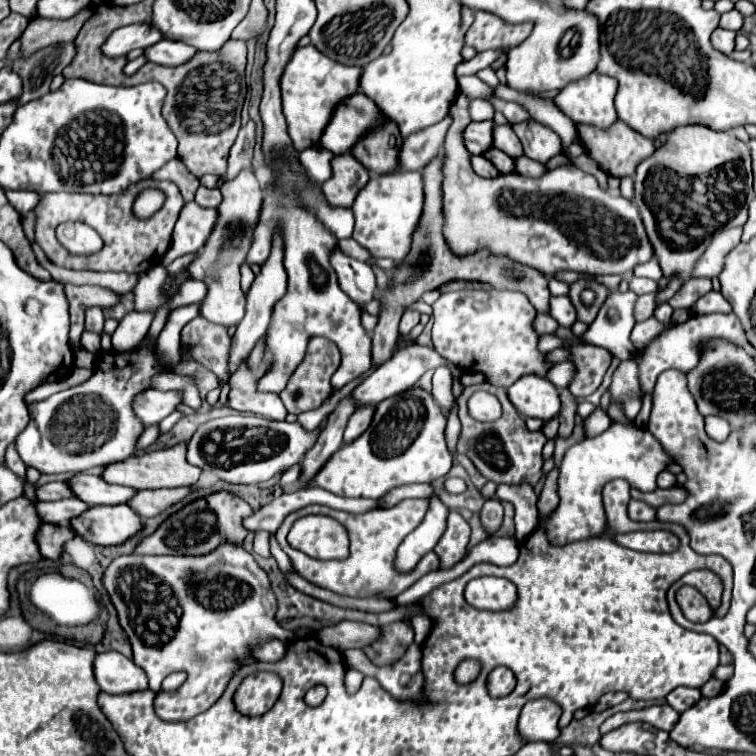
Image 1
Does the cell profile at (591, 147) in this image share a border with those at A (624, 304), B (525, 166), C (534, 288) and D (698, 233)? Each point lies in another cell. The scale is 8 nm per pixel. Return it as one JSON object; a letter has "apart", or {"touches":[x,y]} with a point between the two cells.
{"A":"apart","B":"apart","C":"apart","D":{"touches":[641,161]}}

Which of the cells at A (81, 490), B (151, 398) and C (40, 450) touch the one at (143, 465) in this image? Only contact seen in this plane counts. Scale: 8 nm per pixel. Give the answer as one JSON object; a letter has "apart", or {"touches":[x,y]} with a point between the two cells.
{"A":{"touches":[119,484]},"B":"apart","C":{"touches":[122,459]}}

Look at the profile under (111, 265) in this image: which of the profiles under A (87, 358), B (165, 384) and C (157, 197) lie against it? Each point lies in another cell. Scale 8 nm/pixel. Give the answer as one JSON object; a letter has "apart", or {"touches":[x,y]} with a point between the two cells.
{"A":"apart","B":"apart","C":{"touches":[138,195]}}

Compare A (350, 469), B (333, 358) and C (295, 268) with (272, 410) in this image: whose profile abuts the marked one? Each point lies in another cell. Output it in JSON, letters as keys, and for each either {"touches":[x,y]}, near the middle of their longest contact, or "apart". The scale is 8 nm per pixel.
{"A":"apart","B":{"touches":[283,404]},"C":{"touches":[263,391]}}

